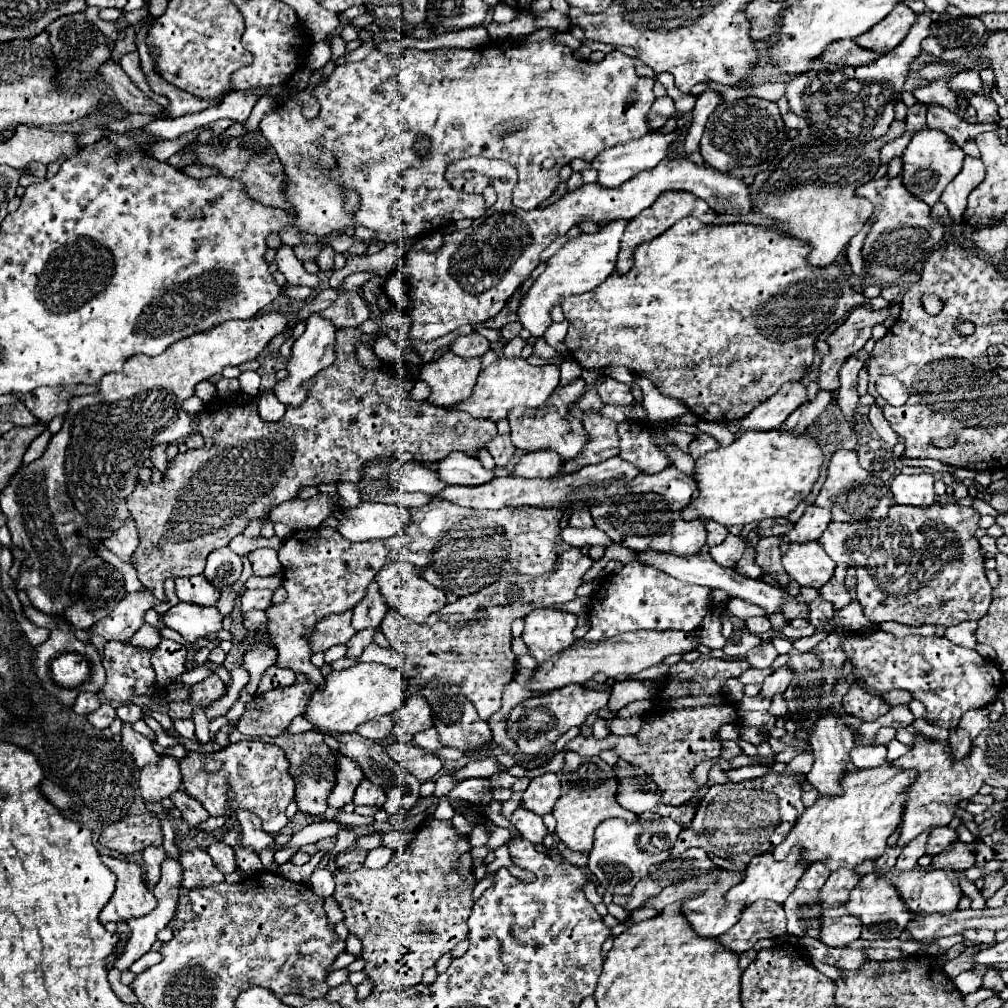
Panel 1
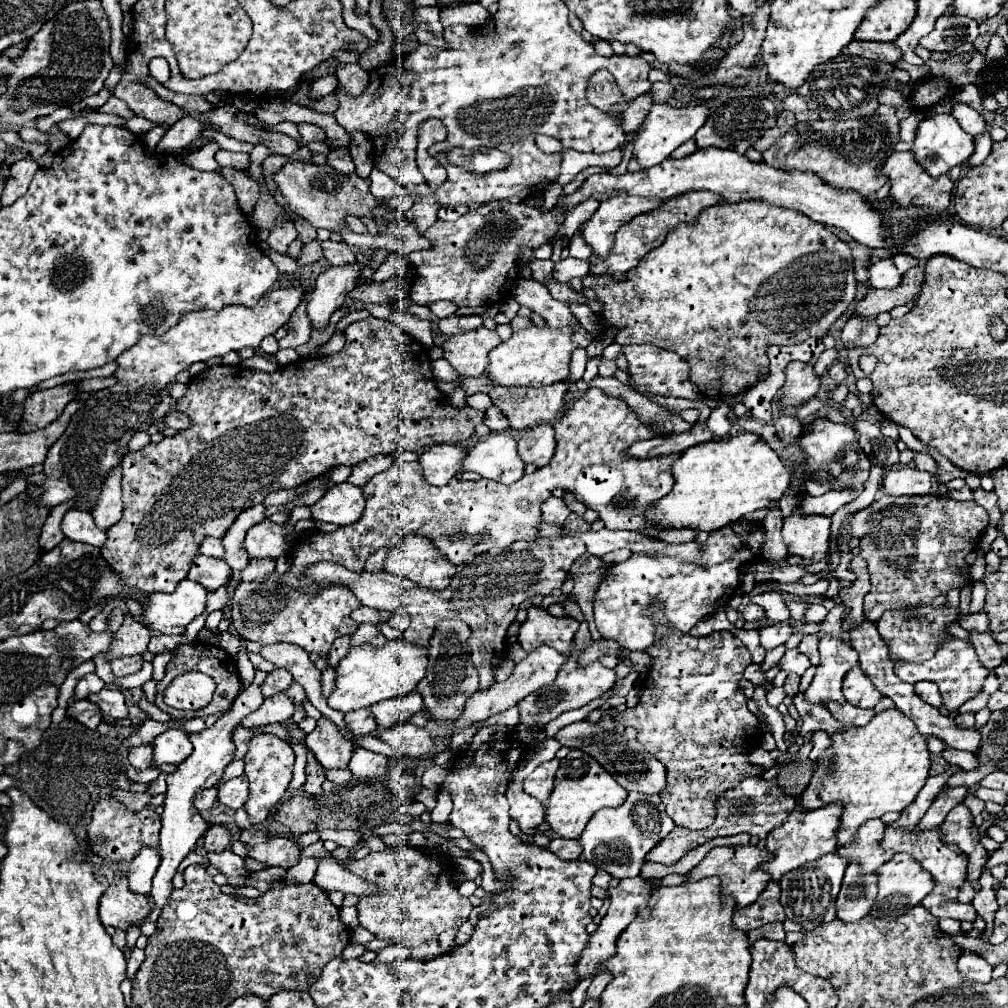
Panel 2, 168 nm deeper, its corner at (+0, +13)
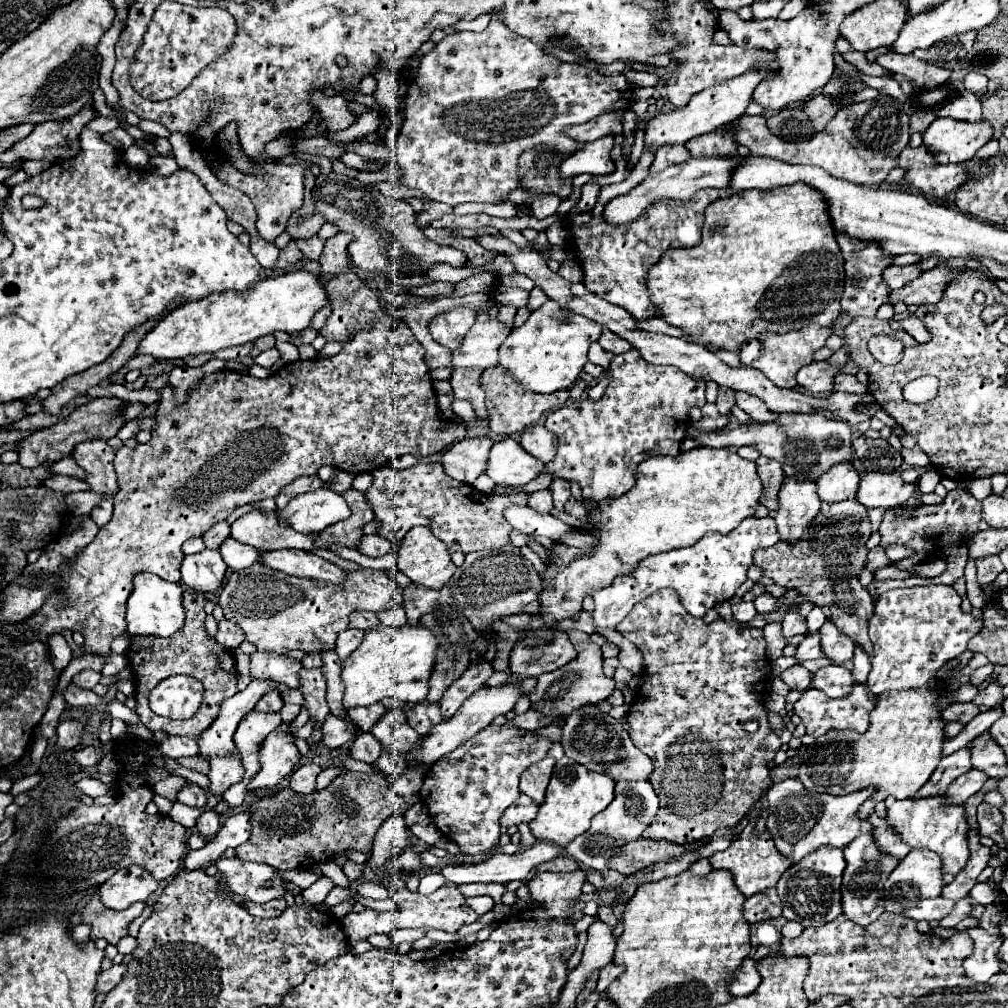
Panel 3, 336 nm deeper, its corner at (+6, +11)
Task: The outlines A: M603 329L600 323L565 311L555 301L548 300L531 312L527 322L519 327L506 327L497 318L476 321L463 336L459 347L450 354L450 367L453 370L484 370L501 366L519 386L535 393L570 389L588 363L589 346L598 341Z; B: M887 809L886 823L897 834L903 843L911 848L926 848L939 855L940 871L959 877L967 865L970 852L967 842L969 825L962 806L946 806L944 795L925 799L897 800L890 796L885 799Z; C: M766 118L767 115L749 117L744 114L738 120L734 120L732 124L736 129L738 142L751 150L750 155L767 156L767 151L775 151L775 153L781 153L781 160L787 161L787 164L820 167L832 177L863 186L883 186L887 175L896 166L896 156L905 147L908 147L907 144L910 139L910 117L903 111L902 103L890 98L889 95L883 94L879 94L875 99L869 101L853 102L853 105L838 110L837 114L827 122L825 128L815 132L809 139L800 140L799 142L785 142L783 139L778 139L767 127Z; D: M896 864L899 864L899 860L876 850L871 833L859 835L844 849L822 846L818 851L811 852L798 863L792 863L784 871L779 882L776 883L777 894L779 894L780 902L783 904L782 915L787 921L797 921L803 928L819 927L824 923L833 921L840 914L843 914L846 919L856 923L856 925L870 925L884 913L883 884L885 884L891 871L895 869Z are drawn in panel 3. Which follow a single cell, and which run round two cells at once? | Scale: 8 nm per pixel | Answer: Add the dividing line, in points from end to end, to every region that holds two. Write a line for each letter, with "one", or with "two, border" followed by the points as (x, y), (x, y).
A: two, border (513, 327), (498, 346), (498, 365)
B: one
C: one
D: two, border (842, 849), (845, 862), (840, 885), (842, 913)

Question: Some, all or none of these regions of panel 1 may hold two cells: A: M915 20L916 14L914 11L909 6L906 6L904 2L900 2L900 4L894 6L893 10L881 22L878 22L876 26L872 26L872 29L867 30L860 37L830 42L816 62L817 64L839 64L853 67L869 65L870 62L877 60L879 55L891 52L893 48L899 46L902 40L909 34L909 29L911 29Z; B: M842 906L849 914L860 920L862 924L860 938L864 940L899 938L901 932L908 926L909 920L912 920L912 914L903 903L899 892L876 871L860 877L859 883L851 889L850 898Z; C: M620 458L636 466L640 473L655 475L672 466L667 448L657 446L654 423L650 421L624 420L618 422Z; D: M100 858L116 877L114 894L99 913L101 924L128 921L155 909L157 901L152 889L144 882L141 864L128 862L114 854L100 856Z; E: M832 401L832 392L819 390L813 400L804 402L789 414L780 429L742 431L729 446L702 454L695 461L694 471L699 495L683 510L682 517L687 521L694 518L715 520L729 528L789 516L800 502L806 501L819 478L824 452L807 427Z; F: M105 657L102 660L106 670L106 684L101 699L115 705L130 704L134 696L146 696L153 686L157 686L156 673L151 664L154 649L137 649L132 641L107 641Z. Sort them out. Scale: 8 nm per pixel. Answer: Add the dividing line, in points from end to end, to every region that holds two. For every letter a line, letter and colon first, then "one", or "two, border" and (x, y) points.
A: two, border (854, 39), (856, 43), (867, 49), (872, 49), (878, 55)
B: one
C: one
D: one
E: two, border (780, 429), (787, 429), (794, 433), (806, 431)
F: one

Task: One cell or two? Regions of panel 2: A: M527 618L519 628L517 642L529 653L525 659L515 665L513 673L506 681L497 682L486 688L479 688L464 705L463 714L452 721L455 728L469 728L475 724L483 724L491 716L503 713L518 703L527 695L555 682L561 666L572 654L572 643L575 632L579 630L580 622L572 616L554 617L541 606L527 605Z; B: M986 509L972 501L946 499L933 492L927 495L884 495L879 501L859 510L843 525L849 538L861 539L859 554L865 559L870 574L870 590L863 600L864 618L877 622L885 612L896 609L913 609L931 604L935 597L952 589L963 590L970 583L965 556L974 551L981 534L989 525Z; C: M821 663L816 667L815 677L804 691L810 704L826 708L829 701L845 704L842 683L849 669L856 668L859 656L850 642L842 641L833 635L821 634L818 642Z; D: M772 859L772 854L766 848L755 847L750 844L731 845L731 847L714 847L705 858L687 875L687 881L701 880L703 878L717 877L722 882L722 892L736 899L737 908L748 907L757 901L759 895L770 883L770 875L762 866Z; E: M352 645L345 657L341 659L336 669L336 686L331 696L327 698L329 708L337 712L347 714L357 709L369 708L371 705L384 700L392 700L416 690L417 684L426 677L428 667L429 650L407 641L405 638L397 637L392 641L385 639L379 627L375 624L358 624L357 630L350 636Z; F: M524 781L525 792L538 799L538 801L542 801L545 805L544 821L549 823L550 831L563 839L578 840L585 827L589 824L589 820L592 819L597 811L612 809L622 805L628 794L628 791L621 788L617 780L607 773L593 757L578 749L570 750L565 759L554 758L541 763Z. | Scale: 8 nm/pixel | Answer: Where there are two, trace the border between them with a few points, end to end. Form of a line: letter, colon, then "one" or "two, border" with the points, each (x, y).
A: two, border (529, 653), (539, 646), (547, 644), (567, 656)
B: one
C: one
D: one
E: two, border (388, 640), (382, 645), (365, 643), (352, 646)
F: two, border (560, 760), (556, 768), (552, 791), (545, 804)

